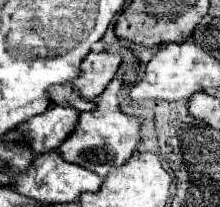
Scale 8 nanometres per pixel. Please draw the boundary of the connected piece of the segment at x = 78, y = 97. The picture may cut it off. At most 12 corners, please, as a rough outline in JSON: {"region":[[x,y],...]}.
{"region":[[90,52],[82,74],[50,86],[50,102],[78,112],[94,108],[116,76],[120,56]]}

